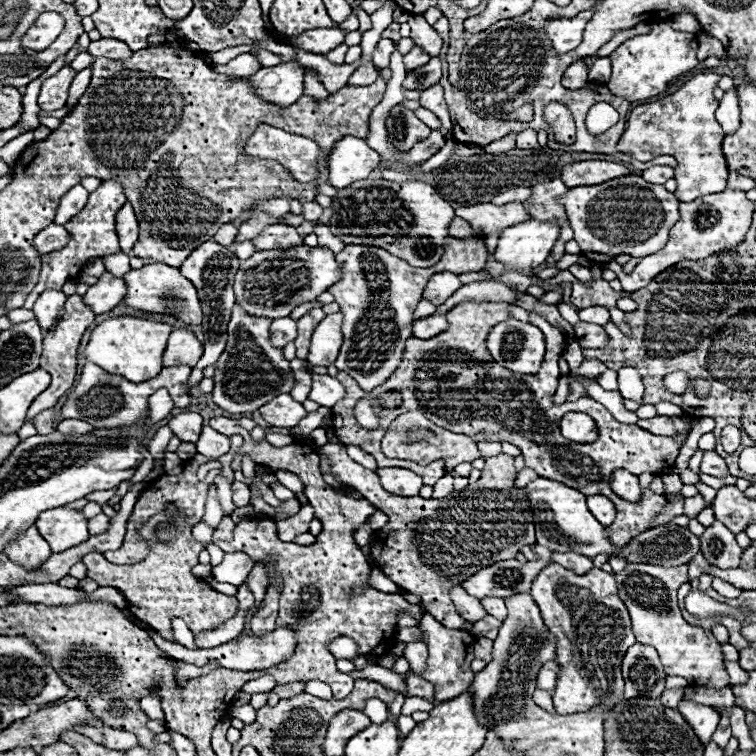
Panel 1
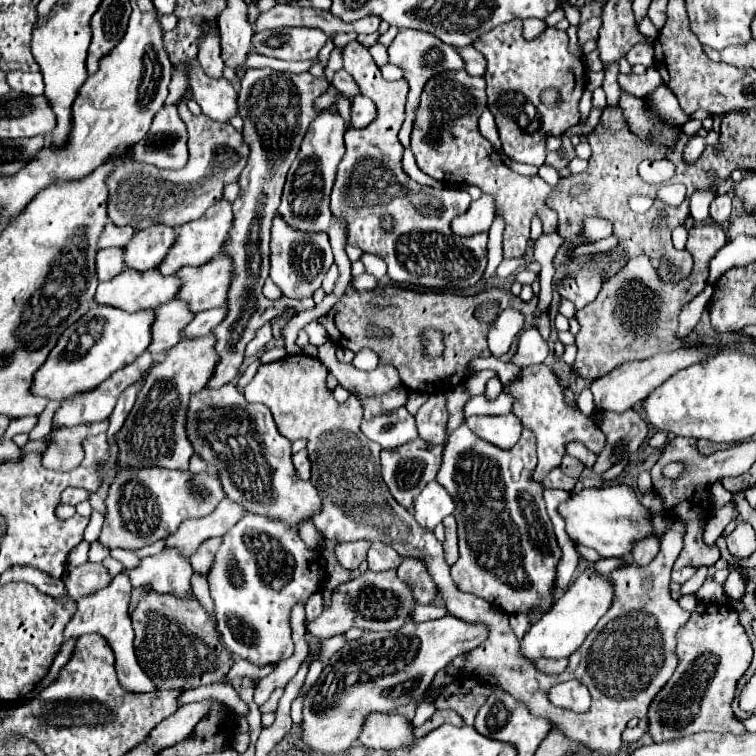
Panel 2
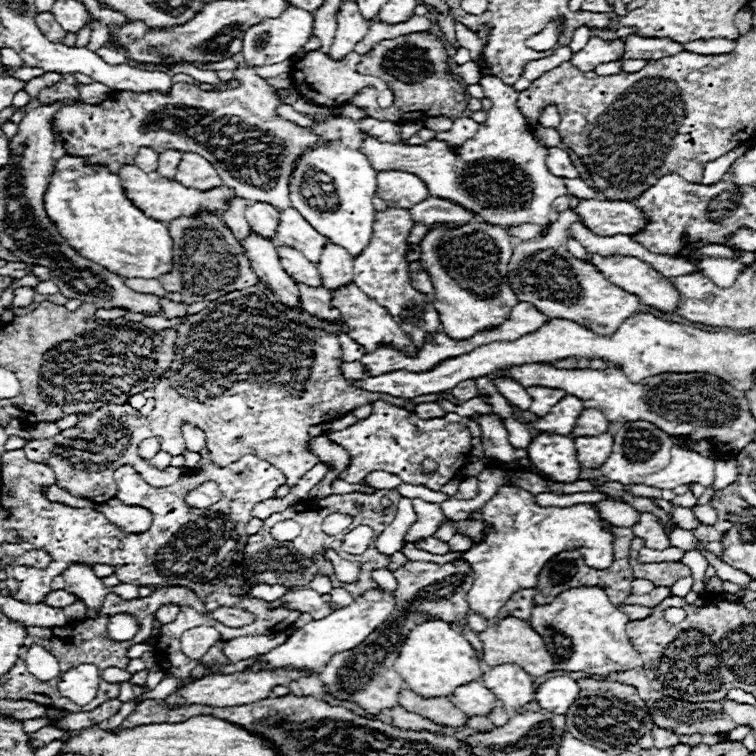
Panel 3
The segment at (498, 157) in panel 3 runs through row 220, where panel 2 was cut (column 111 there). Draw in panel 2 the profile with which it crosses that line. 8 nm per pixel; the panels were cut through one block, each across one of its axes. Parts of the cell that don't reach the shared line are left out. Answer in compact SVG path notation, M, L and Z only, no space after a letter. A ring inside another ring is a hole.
M142 468L122 472L114 478L108 490L106 508L108 516L100 532L100 542L108 548L136 550L162 540L178 530L180 522L188 518L202 518L210 514L224 498L222 482L216 470L192 474L188 470L166 470L166 468ZM152 496L160 510L160 524L152 530Z

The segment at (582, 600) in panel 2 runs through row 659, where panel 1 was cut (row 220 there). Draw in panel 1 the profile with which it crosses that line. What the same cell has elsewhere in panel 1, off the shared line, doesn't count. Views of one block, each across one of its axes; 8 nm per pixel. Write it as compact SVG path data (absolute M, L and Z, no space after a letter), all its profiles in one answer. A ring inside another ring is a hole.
M530 218L522 224L506 228L500 234L496 260L506 268L532 270L548 260L558 236L560 224L556 220L540 222Z

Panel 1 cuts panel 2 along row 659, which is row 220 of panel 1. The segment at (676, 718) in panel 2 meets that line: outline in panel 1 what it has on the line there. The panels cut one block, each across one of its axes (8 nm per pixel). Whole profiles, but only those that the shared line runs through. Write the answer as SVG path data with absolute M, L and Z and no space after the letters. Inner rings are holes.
M726 188L724 192L718 192L718 194L706 194L702 198L696 198L694 202L682 202L680 220L670 230L670 238L662 250L658 250L656 254L644 256L632 274L624 274L615 260L607 262L604 267L618 274L618 280L622 282L624 292L636 292L648 286L648 282L654 280L662 270L674 266L680 260L704 260L718 252L736 250L738 244L746 240L746 234L752 226L752 214L754 214L754 202L746 198L746 192L734 190L734 188Z

